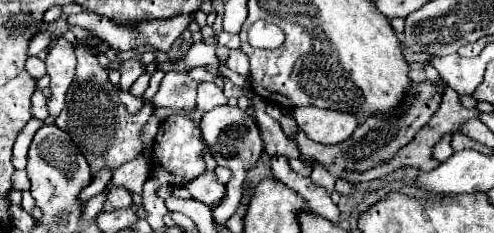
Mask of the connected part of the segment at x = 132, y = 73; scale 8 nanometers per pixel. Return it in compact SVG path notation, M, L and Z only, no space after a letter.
M131 58L131 60L123 62L119 66L119 70L121 70L121 82L119 82L119 86L123 90L129 90L129 86L145 72L145 66L139 62L139 58Z

